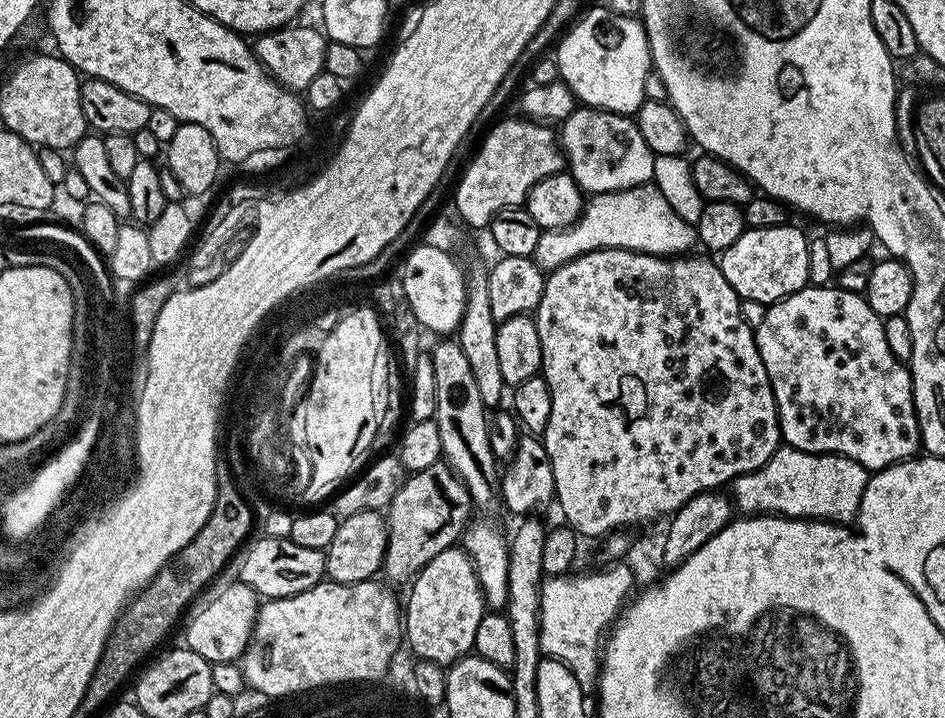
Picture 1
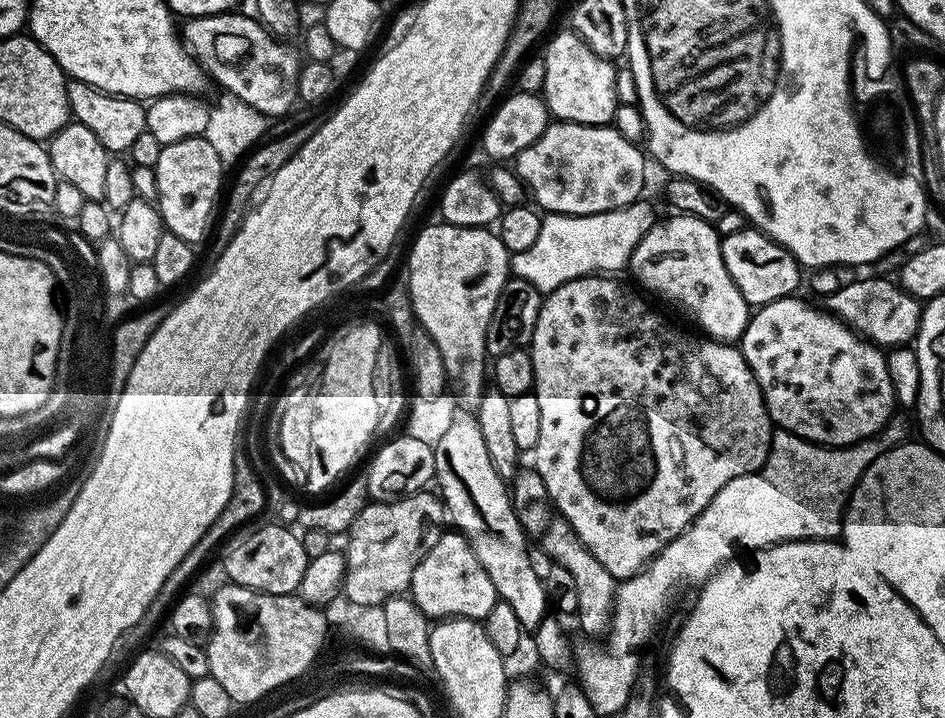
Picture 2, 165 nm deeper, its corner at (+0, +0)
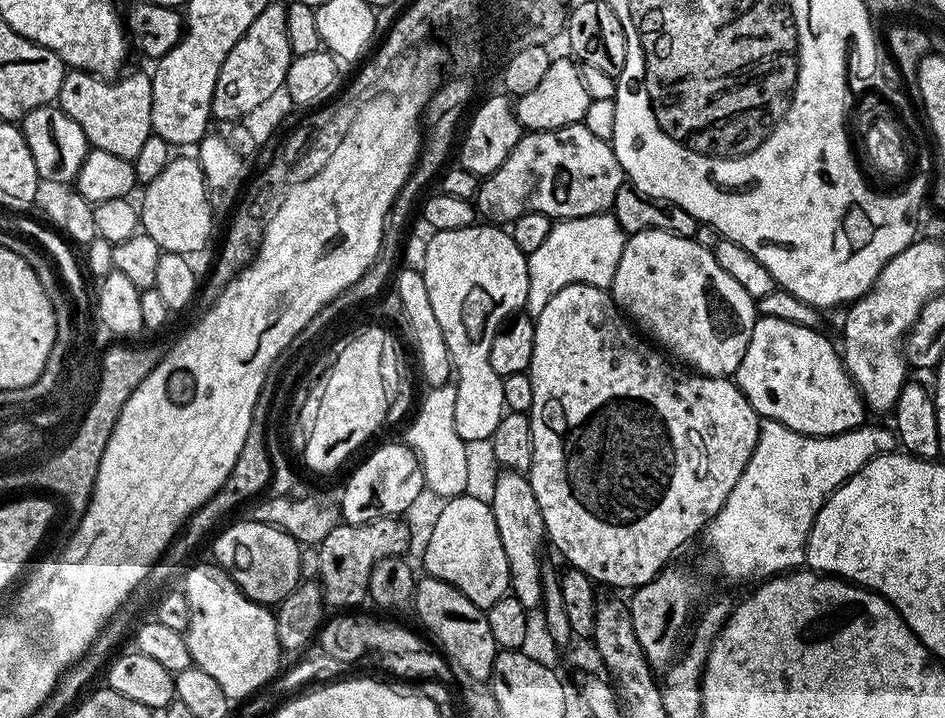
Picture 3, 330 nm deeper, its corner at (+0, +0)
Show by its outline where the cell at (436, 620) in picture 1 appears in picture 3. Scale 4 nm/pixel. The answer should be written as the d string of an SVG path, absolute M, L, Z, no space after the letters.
M465 494L445 499L442 515L430 533L430 542L426 542L422 567L427 575L454 586L474 606L485 610L509 595L510 562L506 562L502 538L498 538L498 522L494 522L492 505Z

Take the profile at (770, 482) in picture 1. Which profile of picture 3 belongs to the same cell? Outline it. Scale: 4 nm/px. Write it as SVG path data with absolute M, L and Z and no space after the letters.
M761 419L758 446L742 470L742 478L734 482L734 490L726 498L722 510L708 523L708 548L728 580L756 580L787 574L799 569L808 555L808 535L818 510L828 501L832 491L852 477L866 462L886 452L897 451L896 433L891 427L861 426L837 436L807 436L782 426L777 420Z

